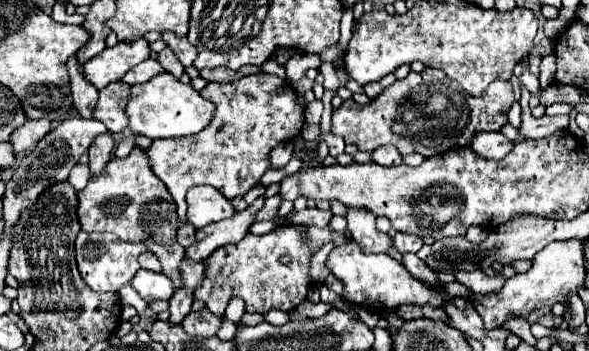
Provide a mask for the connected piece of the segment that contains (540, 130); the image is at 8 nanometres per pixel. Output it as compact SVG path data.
M519 81L519 86L521 88L519 103L522 107L521 126L517 128L519 136L523 136L523 138L543 138L543 136L549 136L551 132L565 130L569 126L569 116L541 116L541 118L533 118L531 108L527 106L530 93L521 81Z

